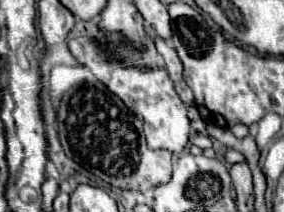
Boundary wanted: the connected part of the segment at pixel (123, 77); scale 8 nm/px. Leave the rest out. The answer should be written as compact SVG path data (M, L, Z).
M73 38L69 40L69 48L77 62L87 66L97 80L101 80L113 94L117 94L125 106L137 116L143 118L147 146L151 150L169 150L173 154L181 154L187 148L191 124L187 118L187 106L177 96L173 82L169 80L169 74L163 68L131 68L123 66L119 62L109 62L105 54L99 52L97 44L91 38Z

